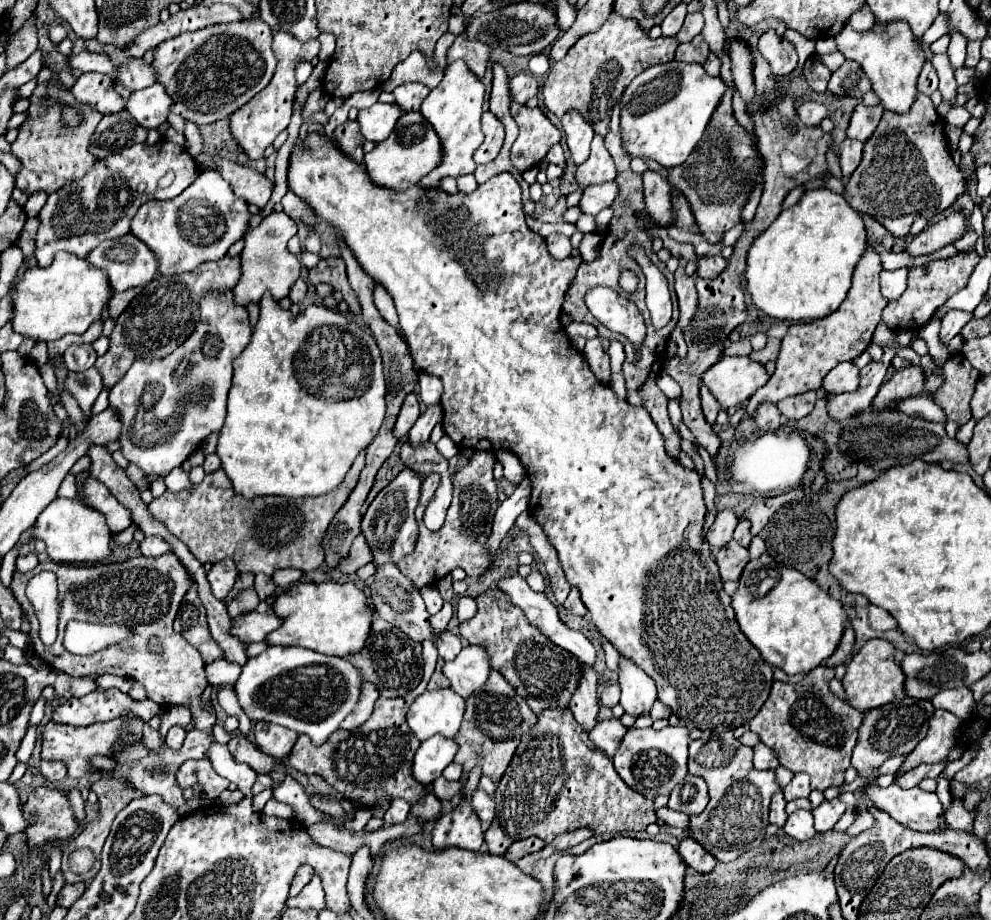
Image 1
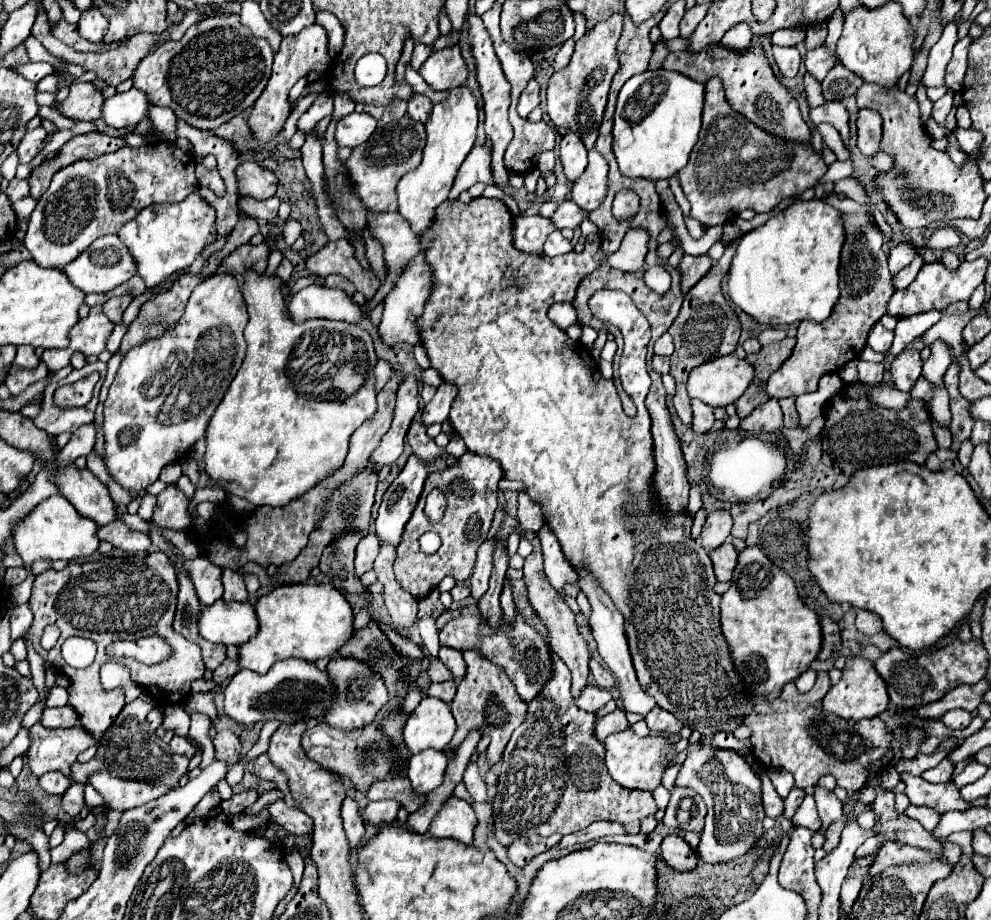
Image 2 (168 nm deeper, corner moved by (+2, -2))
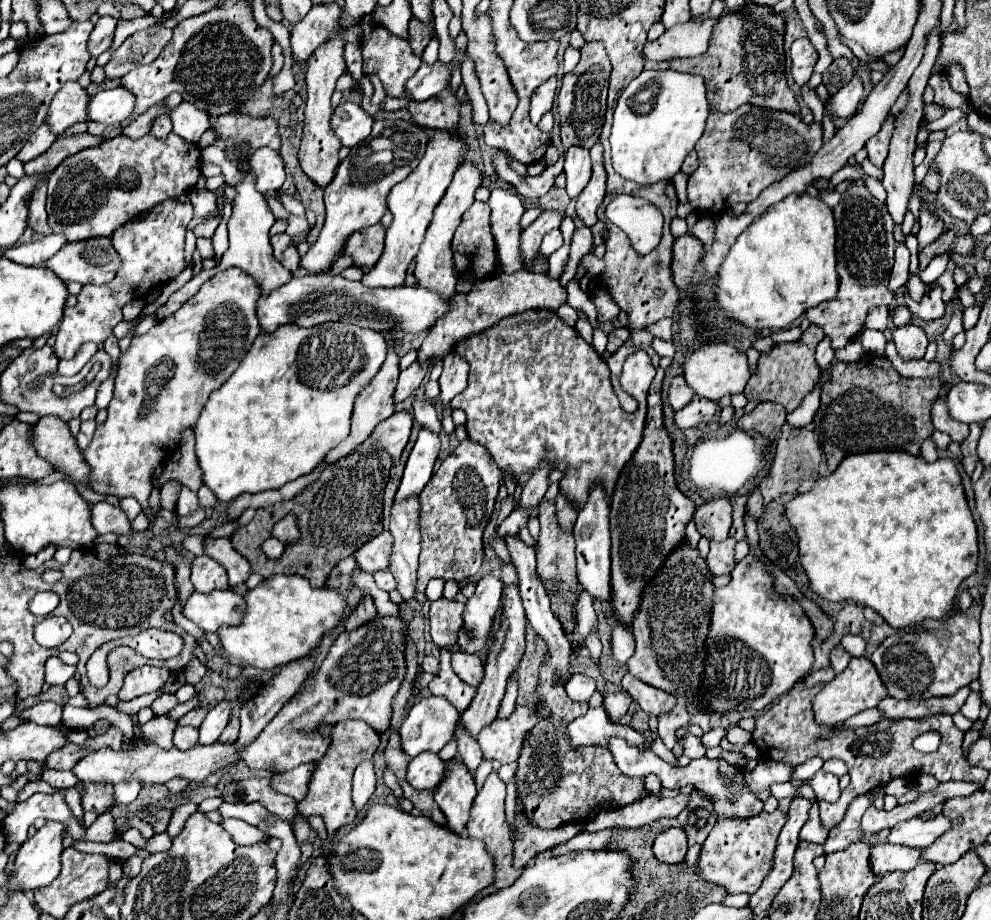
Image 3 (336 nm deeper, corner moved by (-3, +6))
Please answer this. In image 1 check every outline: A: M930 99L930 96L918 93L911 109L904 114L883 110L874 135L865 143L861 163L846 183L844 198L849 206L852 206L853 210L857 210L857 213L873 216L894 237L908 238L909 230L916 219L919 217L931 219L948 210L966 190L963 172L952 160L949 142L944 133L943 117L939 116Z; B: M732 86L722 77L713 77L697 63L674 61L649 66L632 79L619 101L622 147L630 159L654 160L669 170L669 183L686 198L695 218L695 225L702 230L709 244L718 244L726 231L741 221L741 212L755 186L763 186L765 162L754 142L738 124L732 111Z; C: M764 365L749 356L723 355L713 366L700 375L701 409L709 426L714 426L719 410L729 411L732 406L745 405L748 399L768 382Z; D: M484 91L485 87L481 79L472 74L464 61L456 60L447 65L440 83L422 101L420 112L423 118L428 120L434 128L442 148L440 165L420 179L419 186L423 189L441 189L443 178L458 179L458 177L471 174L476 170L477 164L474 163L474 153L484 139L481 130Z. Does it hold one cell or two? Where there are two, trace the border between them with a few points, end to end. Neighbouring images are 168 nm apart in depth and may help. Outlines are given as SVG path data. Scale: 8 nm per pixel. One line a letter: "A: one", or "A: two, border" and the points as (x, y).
A: one
B: two, border (725, 83), (723, 95), (711, 113), (702, 136), (685, 160), (668, 169)
C: two, border (701, 385), (707, 387), (720, 408)
D: one

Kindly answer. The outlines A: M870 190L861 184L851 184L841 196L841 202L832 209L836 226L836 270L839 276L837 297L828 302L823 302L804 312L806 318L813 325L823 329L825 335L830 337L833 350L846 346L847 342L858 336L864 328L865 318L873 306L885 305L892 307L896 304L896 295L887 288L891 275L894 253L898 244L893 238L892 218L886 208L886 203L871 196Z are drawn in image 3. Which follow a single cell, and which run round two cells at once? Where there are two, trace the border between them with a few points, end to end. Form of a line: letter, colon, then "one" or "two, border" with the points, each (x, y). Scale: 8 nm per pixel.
A: one

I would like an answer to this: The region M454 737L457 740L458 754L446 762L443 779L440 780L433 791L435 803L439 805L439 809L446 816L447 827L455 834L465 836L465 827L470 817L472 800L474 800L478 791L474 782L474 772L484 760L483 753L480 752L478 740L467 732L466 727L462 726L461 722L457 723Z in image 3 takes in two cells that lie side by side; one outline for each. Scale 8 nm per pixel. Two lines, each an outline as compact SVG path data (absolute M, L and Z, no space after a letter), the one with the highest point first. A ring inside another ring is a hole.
M461 722L457 723L454 737L457 740L458 759L463 761L463 765L467 766L471 773L474 773L484 761L478 740L467 732L466 727L462 726Z
M454 756L446 762L443 779L435 787L434 799L447 819L447 827L458 835L466 835L472 800L478 789L463 761Z

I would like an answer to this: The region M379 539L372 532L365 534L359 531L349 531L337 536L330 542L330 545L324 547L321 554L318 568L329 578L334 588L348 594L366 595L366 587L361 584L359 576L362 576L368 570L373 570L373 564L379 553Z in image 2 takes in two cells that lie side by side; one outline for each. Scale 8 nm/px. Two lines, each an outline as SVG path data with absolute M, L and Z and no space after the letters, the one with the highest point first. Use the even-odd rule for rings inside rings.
M349 531L335 537L330 545L324 547L318 563L318 568L326 574L331 585L347 595L368 593L354 571L355 550L363 535L359 531Z
M366 532L355 550L354 571L356 576L362 576L368 570L373 570L373 564L379 553L379 539L372 532Z

